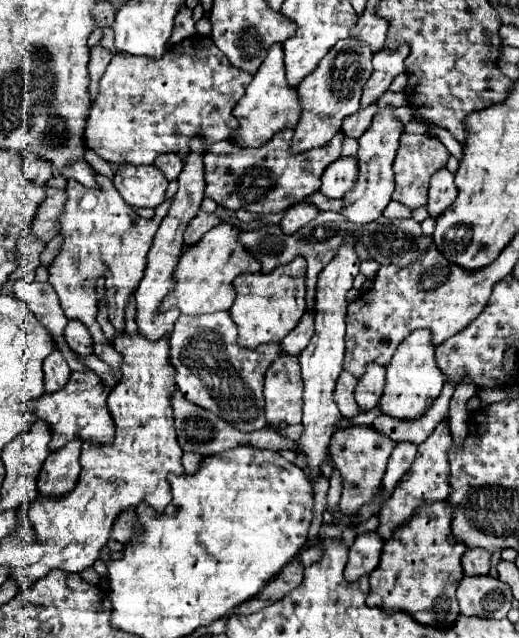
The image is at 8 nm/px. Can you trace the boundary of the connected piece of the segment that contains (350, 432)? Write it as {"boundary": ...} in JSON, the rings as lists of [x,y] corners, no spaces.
{"boundary":[[[348,427],[338,429],[338,433],[334,433],[334,441],[330,443],[330,457],[332,465],[340,471],[342,477],[342,497],[338,507],[346,517],[358,515],[360,507],[368,505],[382,489],[382,477],[386,473],[386,463],[392,453],[392,447],[392,439],[382,437],[370,427]]]}

